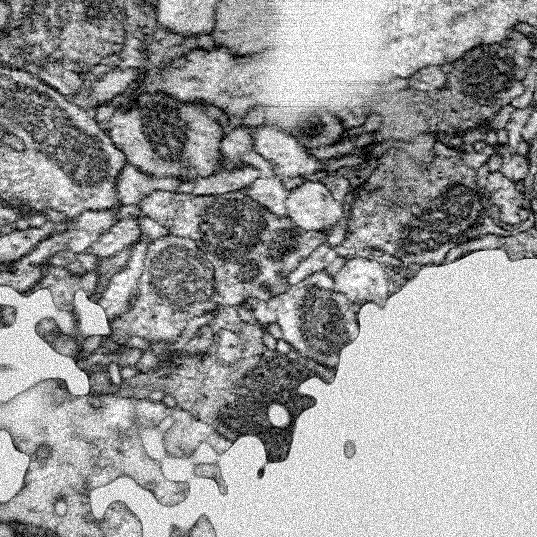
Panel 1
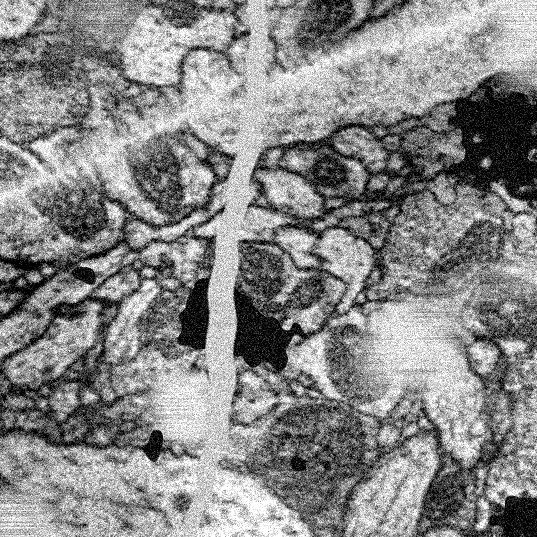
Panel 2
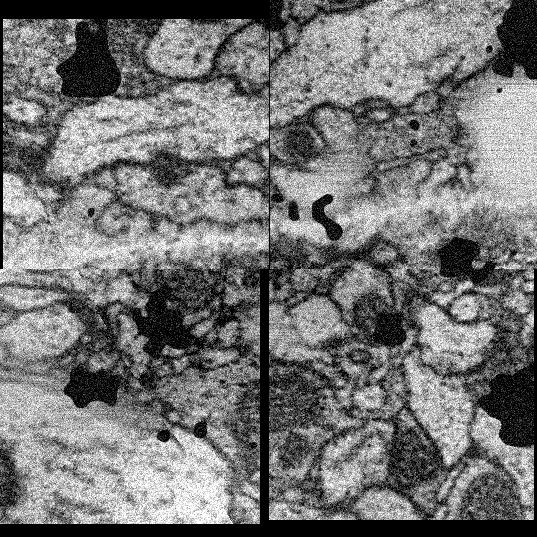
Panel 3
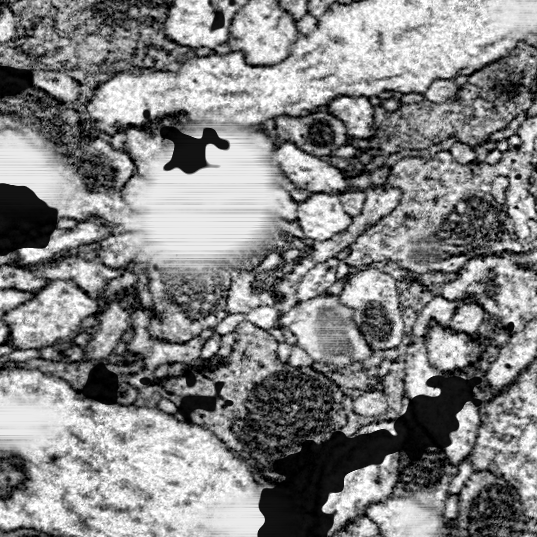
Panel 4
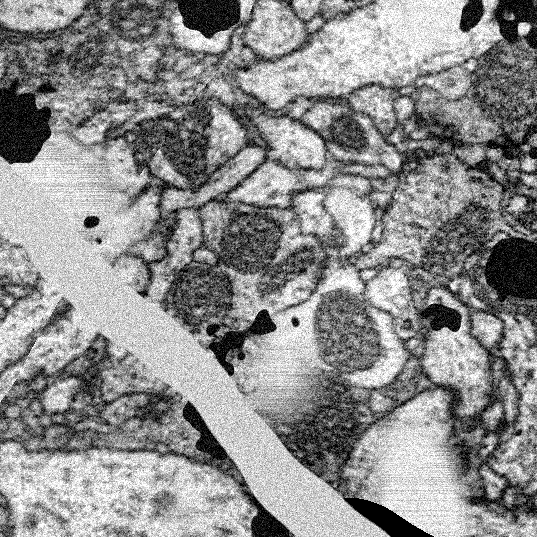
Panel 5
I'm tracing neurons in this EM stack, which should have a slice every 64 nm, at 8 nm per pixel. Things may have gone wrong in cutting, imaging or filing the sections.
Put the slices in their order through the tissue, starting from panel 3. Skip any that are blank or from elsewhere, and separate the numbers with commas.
3, 4, 1, 2, 5

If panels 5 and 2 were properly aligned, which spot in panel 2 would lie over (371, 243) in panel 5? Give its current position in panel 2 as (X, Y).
(374, 277)

